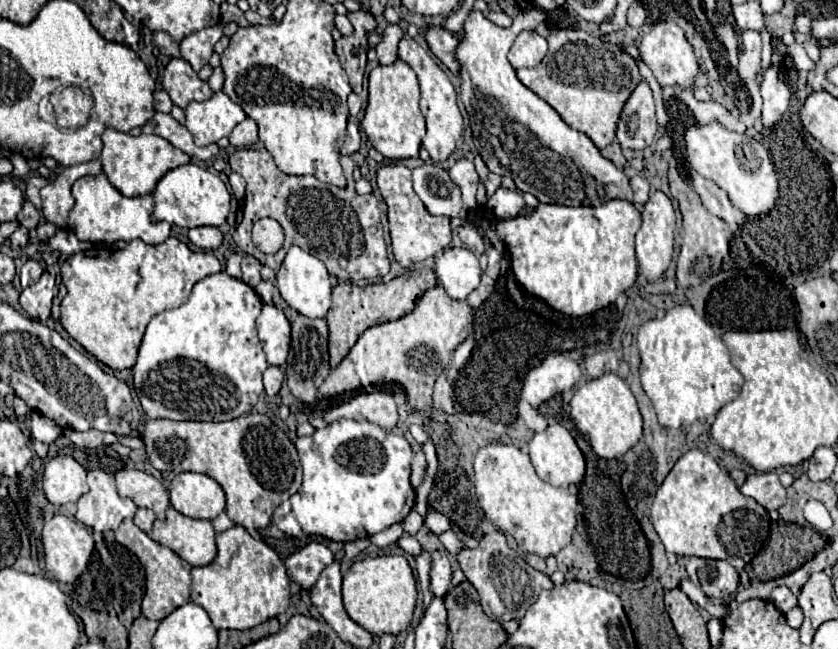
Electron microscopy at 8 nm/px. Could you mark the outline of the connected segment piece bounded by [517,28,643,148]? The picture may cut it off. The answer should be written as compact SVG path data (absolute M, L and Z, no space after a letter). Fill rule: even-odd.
M551 30L557 32L551 38L551 52L545 56L543 66L521 68L517 78L543 98L557 114L575 130L585 132L597 148L605 148L615 140L619 114L633 94L635 86L643 82L635 58L631 58L617 44L591 36L583 30Z

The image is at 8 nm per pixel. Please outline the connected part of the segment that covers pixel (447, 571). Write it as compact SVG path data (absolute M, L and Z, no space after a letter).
M443 550L431 554L431 590L435 596L445 596L451 584L451 564Z

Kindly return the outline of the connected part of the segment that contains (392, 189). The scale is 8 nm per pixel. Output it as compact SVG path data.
M383 164L377 170L377 188L387 204L391 252L403 268L411 268L437 252L441 252L451 242L451 226L447 216L433 216L427 212L421 198L411 186L411 170L403 164Z

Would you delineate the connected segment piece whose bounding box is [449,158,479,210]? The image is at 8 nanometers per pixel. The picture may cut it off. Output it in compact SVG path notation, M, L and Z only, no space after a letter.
M461 158L457 160L457 164L449 170L449 176L451 180L461 188L463 192L463 206L467 210L475 208L477 206L477 200L475 200L475 194L477 194L477 186L479 186L479 176L475 172L475 166L473 162L469 162L467 158Z

